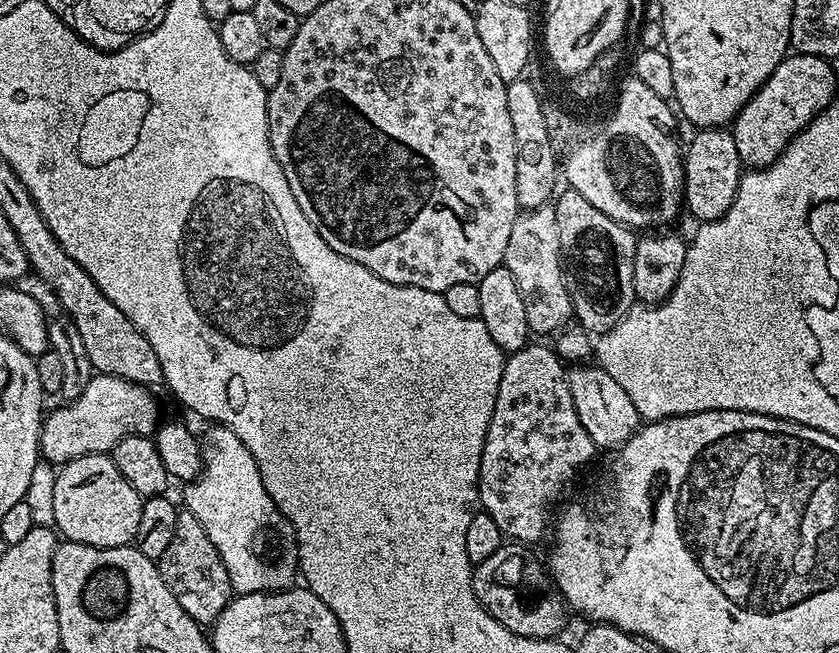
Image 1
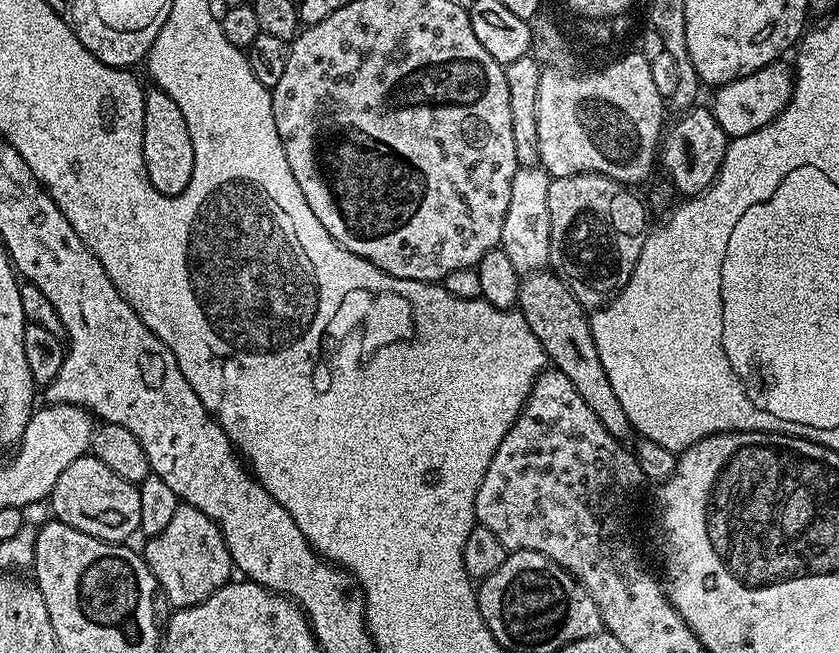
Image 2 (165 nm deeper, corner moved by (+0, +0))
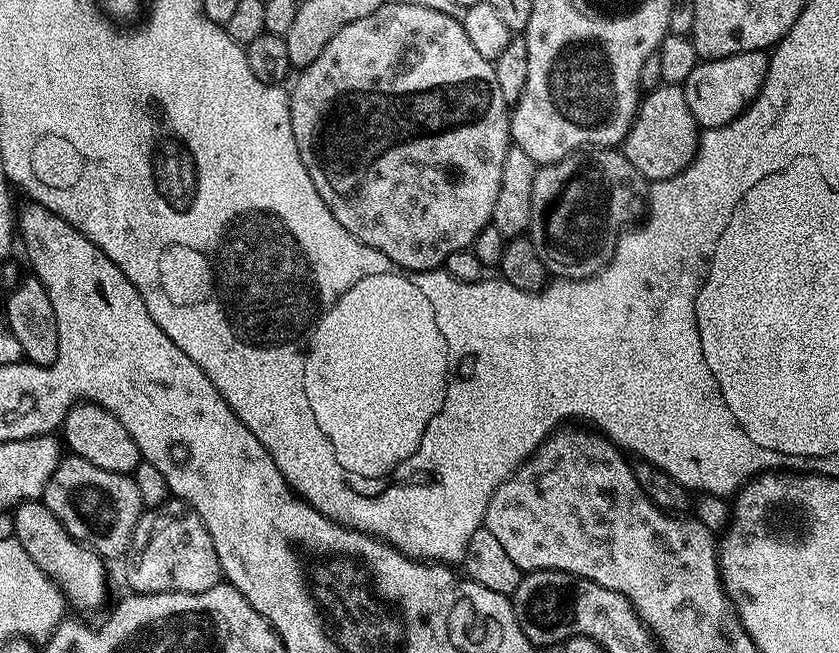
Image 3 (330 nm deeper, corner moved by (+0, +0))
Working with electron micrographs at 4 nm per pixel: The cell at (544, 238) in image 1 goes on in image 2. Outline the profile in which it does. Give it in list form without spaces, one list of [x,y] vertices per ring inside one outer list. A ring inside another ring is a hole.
[[[522,166],[519,167],[514,176],[514,180],[511,182],[510,190],[510,204],[507,207],[506,220],[502,226],[502,238],[498,245],[499,251],[506,254],[506,258],[512,265],[517,274],[531,274],[548,268],[548,259],[550,258],[550,214],[549,214],[549,182],[551,177],[540,166]]]

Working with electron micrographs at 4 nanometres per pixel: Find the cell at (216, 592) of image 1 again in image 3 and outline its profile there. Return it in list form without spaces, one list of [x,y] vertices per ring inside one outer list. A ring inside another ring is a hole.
[[[183,511],[141,515],[126,553],[128,584],[133,593],[153,596],[163,592],[201,592],[221,583],[218,550],[214,550],[211,534],[195,512]]]

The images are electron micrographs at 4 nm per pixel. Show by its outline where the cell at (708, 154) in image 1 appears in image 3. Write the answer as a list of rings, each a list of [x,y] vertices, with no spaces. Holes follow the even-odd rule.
[[[664,84],[651,89],[641,99],[636,121],[624,139],[622,151],[645,180],[655,182],[685,172],[696,156],[700,138],[694,114],[690,114],[690,106],[686,106],[683,87]]]

